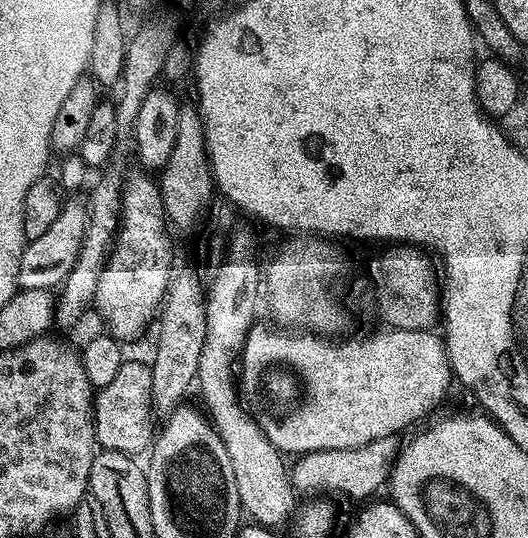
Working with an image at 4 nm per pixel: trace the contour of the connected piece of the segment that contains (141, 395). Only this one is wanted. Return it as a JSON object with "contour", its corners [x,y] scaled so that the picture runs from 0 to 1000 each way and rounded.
{"contour":[[[233,667],[227,688],[205,717],[184,723],[176,738],[180,814],[203,840],[235,840],[259,849],[286,831],[295,810],[295,775],[288,755],[288,695],[282,675]]]}

